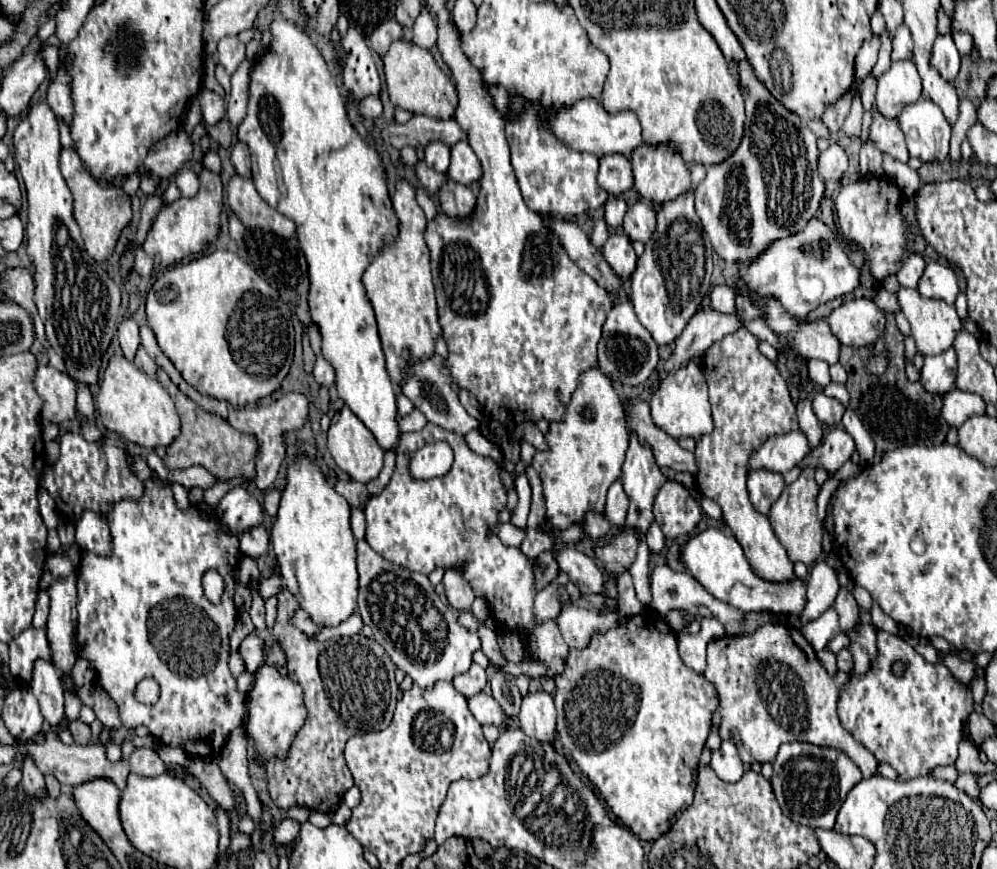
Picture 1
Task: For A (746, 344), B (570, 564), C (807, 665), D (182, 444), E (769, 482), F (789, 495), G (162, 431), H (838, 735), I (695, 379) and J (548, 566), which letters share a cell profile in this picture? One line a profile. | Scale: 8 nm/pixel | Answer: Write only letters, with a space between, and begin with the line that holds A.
A
B
C H
D
E
F
G
I
J

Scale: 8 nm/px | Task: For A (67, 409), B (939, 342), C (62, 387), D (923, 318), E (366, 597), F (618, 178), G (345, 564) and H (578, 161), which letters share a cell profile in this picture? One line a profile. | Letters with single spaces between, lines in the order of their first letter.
A C
B D
E
F
G
H

